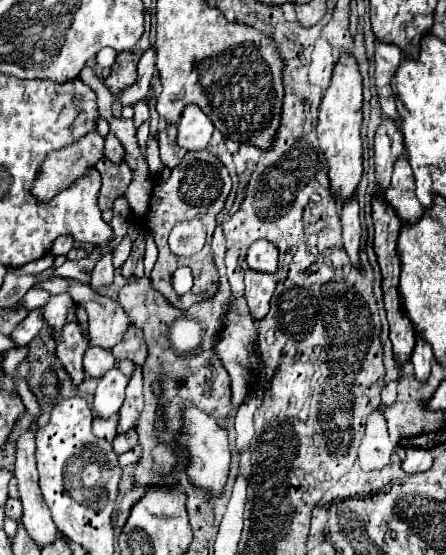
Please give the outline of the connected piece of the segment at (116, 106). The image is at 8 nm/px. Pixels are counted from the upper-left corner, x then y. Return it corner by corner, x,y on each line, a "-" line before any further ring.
146,18
146,22
148,22
146,24
146,32
140,38
140,42
136,44
136,48
130,50
130,52
124,52
124,54
118,54
116,56
116,62
112,66
112,74
104,82
108,86
108,90
112,92
112,98
114,98
114,102
112,102
112,114
114,114
114,118
118,118
122,114
122,104
118,100
118,94
126,86
132,86
136,82
136,66
138,66
138,60
144,54
144,50
150,46
150,42
148,42
150,18

